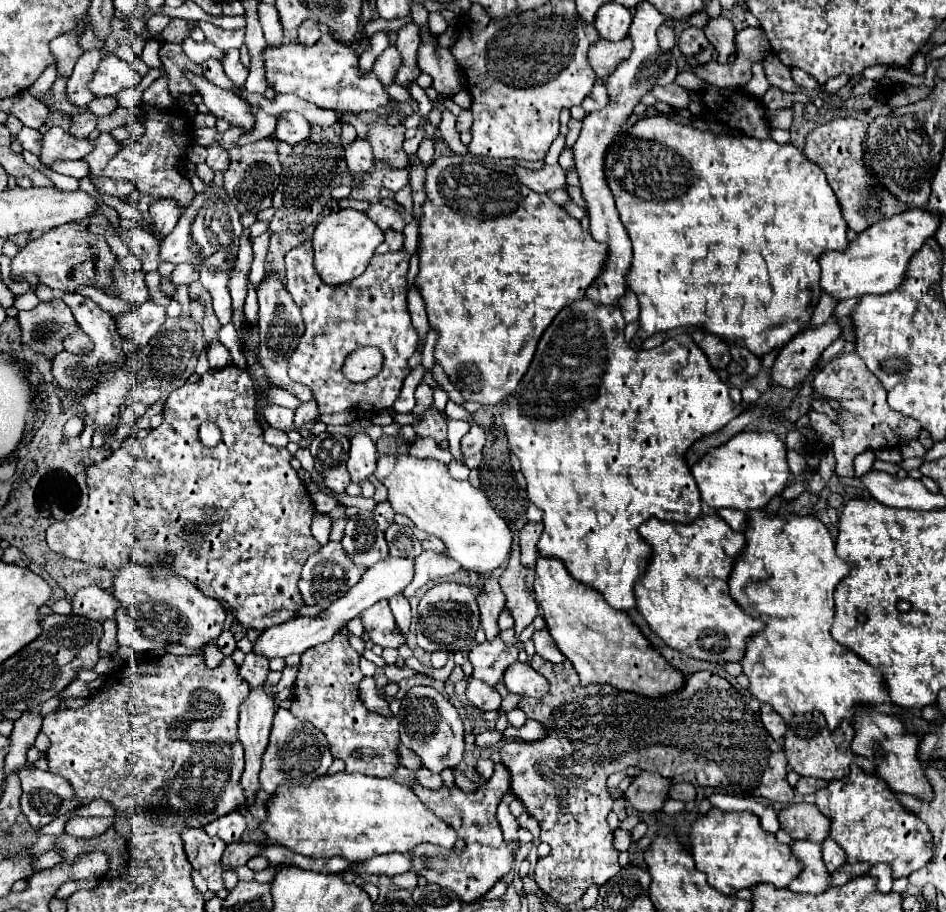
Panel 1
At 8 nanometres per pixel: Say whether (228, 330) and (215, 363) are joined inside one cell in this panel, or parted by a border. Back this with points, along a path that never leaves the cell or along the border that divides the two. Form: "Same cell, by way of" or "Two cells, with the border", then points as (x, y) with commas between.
Two cells, with the border (218, 340), (221, 341), (221, 343), (225, 345), (227, 349), (229, 349), (233, 365)

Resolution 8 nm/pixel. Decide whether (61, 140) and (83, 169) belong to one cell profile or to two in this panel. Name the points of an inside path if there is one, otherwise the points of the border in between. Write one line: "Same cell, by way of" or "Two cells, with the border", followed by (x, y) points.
Two cells, with the border (49, 167), (55, 160), (78, 160), (84, 158)

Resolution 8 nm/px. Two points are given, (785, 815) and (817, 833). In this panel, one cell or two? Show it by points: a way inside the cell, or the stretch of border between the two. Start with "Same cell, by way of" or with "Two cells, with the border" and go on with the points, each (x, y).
Same cell, by way of (805, 813), (818, 829)

